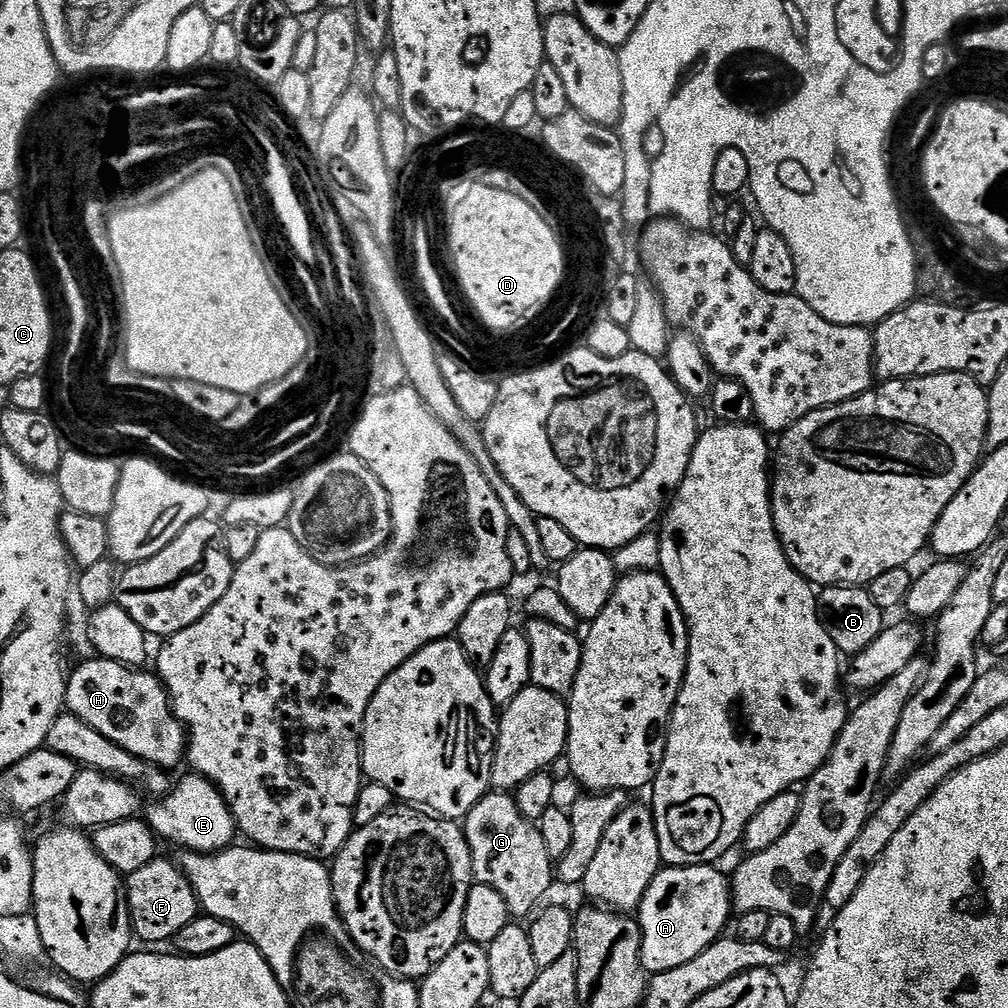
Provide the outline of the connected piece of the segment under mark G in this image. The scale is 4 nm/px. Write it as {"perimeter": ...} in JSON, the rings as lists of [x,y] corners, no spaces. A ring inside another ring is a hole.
{"perimeter":[[[499,790],[489,791],[487,796],[483,796],[476,803],[474,810],[470,810],[470,814],[464,817],[462,827],[470,846],[475,883],[498,890],[498,894],[506,898],[506,906],[513,917],[531,917],[545,903],[544,895],[551,890],[552,884],[554,885],[554,862],[550,854],[546,854],[546,842],[542,842],[539,827],[533,821],[527,820],[522,810],[518,810],[515,795]]]}

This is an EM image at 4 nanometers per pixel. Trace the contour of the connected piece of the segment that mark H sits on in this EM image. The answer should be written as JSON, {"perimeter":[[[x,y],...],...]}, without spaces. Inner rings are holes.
{"perimeter":[[[91,658],[71,669],[64,698],[69,713],[98,730],[110,742],[159,768],[172,770],[186,756],[186,729],[172,713],[172,701],[159,675],[128,668],[113,660]]]}

